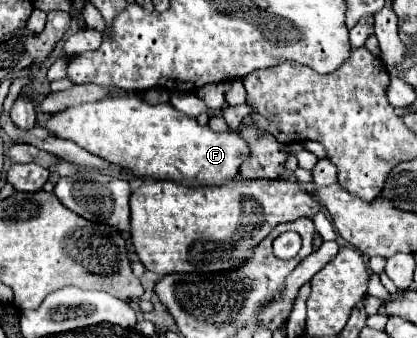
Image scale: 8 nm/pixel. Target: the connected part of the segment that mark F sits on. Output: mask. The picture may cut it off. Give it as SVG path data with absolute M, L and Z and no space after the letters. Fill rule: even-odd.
M117 95L105 97L95 103L83 103L63 113L51 115L47 121L47 129L67 141L77 143L81 149L107 159L109 163L127 169L133 177L139 179L155 179L155 181L185 181L187 187L219 187L229 183L237 173L243 161L249 157L251 149L247 141L239 135L239 131L223 131L215 133L205 125L199 125L197 119L181 115L181 111L173 109L171 105L149 105L143 101L141 95Z

